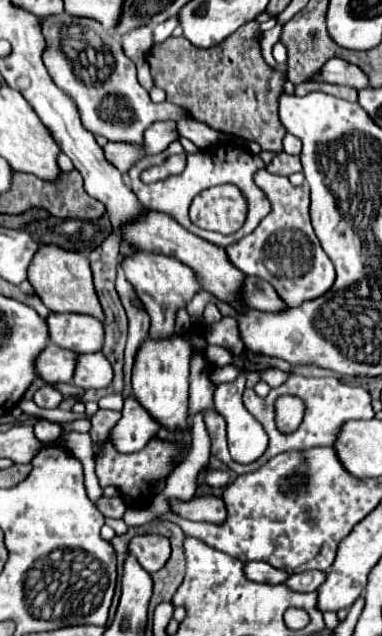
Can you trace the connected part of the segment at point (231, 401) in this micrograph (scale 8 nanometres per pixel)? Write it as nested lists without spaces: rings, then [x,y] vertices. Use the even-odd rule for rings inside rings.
[[[240,374],[234,382],[220,384],[214,392],[214,408],[227,423],[227,441],[232,458],[240,464],[250,464],[264,454],[268,436],[262,424],[256,422],[256,418],[242,404],[244,382],[246,376]]]

